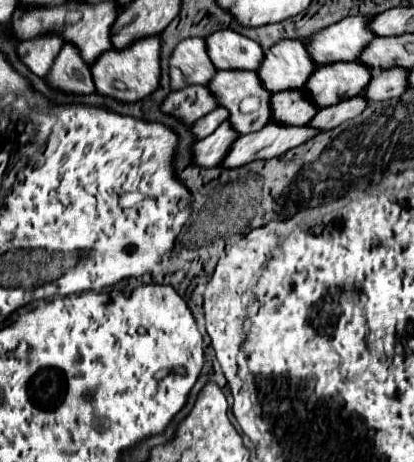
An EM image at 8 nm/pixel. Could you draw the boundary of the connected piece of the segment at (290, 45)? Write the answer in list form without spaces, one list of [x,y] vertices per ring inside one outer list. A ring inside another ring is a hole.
[[[281,40],[265,52],[257,76],[261,78],[263,88],[275,94],[281,90],[303,88],[313,70],[315,64],[301,40]]]

